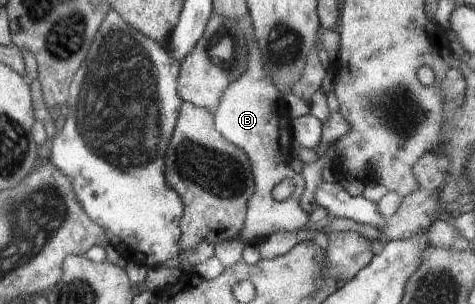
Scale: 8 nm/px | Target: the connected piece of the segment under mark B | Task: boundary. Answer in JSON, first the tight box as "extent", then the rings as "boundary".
{"extent":[213,37,308,245],"boundary":[[[248,37],[246,45],[250,47],[250,53],[246,59],[246,71],[238,79],[228,83],[228,87],[220,95],[220,103],[213,113],[213,118],[218,133],[226,141],[240,147],[251,163],[255,188],[246,205],[244,229],[240,233],[240,240],[248,245],[248,243],[260,243],[280,229],[296,233],[306,225],[308,216],[300,207],[298,199],[276,201],[272,195],[272,189],[282,179],[290,179],[295,183],[293,195],[301,196],[304,193],[305,182],[302,175],[295,173],[290,167],[290,148],[280,146],[280,141],[283,139],[280,136],[282,115],[278,111],[286,111],[288,105],[284,103],[283,97],[281,99],[278,87],[270,81],[270,77],[264,71],[262,55],[256,49],[258,43]]]}

